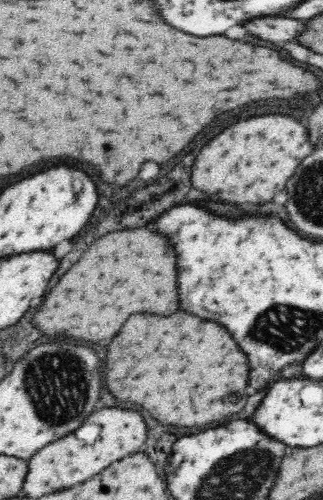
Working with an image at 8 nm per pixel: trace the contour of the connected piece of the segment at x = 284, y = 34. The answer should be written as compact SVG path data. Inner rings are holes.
M284 16L254 17L246 19L242 27L246 27L252 37L264 41L294 41L294 37L304 29L304 21Z

